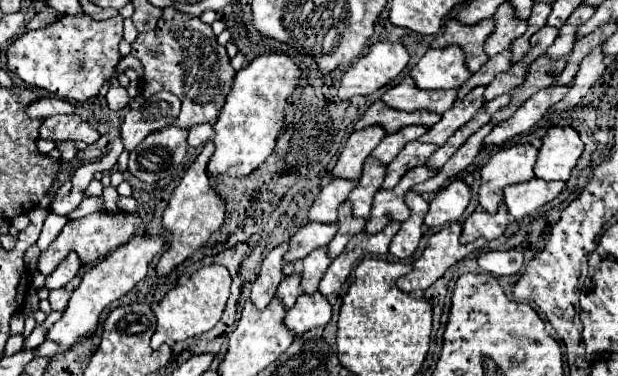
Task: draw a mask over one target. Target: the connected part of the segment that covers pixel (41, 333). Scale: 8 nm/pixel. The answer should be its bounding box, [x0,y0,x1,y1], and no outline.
[23,317,57,349]

